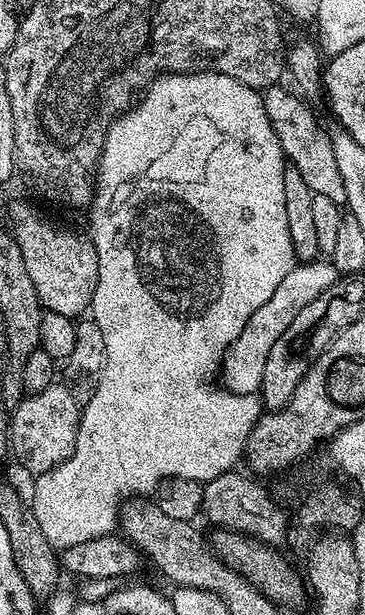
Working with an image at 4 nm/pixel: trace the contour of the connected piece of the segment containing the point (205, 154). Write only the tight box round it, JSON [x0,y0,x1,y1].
[29,71,297,551]

